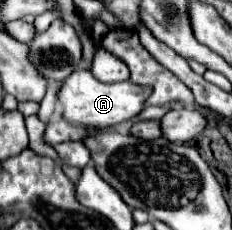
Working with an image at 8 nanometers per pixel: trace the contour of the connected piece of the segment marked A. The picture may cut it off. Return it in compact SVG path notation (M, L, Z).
M75 69L75 73L71 73L71 77L63 81L63 87L59 91L59 103L63 105L63 117L69 123L95 127L95 129L107 129L123 121L133 121L143 111L149 95L151 95L151 87L147 85L137 85L133 81L103 83L103 81L97 81L91 75L91 71Z

